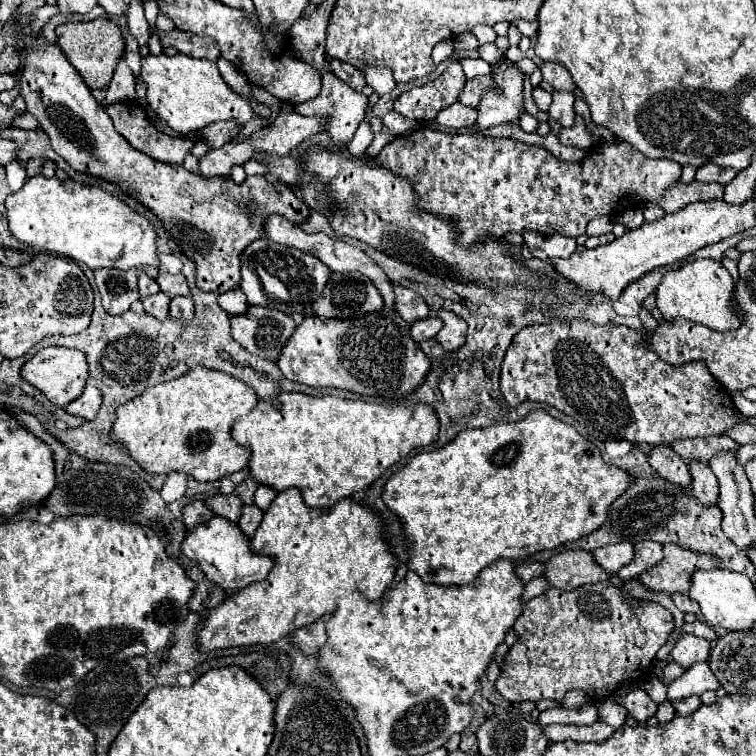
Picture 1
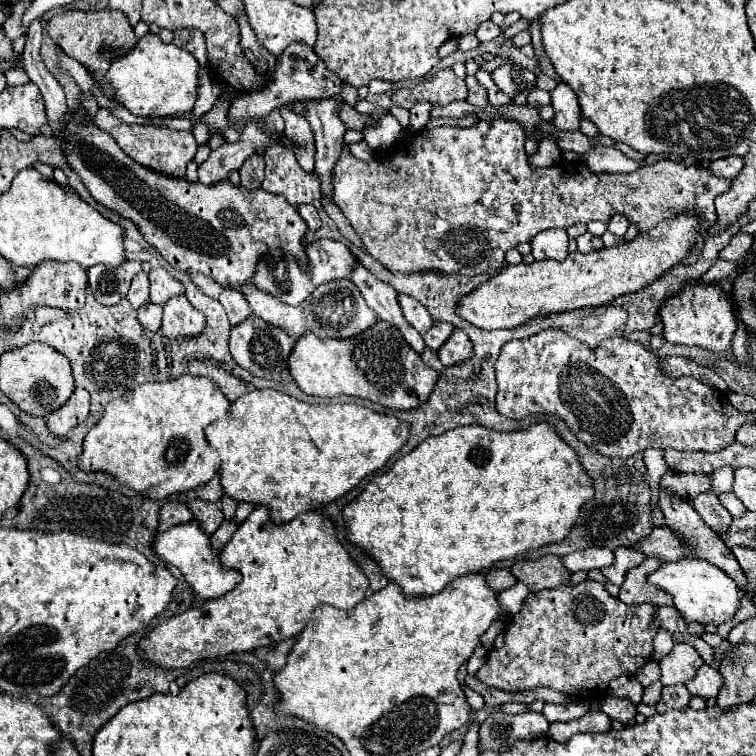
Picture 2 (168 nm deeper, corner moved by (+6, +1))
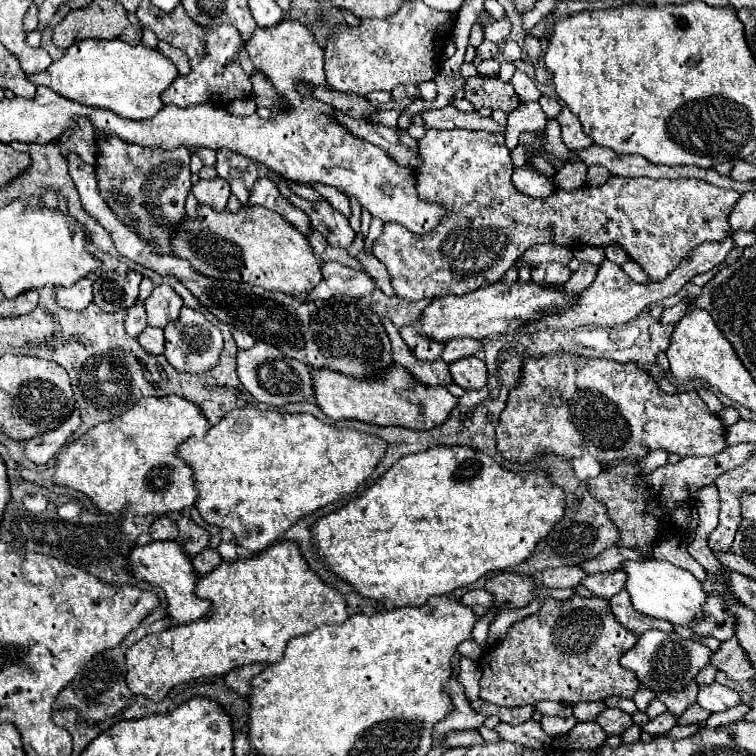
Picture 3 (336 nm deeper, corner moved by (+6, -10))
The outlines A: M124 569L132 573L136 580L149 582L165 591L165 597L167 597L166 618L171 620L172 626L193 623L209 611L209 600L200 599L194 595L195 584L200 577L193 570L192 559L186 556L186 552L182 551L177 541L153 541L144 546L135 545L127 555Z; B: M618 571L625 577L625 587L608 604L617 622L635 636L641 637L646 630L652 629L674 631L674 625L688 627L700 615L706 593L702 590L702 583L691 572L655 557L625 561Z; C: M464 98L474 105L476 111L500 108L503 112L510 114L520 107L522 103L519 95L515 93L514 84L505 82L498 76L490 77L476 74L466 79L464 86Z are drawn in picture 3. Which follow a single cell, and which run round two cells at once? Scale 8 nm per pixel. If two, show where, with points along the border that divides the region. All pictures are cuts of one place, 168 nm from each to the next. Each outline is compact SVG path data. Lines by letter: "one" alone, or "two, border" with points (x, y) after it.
A: one
B: two, border (624, 589), (628, 594), (630, 604), (638, 612), (647, 616), (666, 619), (674, 624)
C: one

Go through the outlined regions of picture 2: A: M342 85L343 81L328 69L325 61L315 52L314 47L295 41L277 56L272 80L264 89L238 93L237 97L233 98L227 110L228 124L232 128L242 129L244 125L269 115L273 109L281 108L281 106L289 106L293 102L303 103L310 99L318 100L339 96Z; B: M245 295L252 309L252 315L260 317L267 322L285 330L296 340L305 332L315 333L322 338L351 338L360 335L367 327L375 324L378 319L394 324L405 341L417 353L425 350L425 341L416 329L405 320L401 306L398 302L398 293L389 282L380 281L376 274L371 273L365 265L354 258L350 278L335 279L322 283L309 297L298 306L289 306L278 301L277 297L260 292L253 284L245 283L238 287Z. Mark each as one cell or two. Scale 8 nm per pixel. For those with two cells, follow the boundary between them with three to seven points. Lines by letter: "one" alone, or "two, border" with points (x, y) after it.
A: one
B: two, border (349, 279), (356, 286), (366, 304), (379, 318)

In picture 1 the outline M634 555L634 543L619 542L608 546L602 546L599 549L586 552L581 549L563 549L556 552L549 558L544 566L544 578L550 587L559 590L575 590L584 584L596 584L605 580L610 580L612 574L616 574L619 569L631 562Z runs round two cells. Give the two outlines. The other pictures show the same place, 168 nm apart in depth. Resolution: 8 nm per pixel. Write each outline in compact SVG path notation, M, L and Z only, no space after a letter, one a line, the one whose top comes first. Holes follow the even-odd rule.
M619 542L608 546L602 546L599 549L592 550L593 560L598 562L599 566L616 574L619 569L631 562L634 555L634 543Z
M563 549L556 552L544 566L544 578L550 587L566 591L575 590L584 584L610 580L612 575L593 560L591 552L581 549Z

